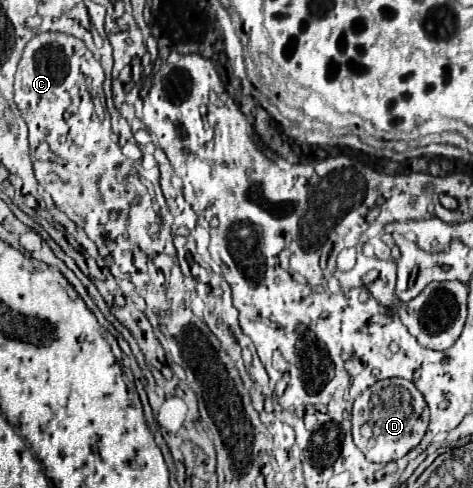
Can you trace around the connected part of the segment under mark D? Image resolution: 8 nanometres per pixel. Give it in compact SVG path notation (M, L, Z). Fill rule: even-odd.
M386 378L366 388L352 406L352 436L354 444L370 462L392 462L416 448L428 430L430 410L422 392L412 380ZM362 426L370 426L370 438L362 434Z

